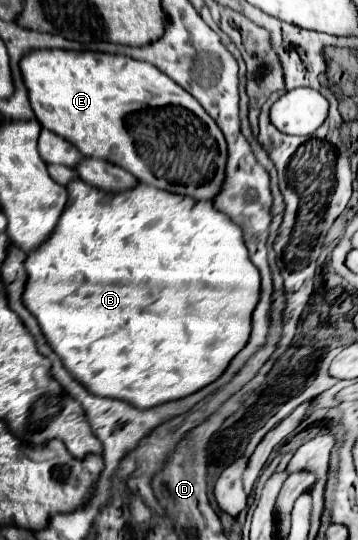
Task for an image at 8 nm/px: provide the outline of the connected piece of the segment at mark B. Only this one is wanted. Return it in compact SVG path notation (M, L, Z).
M81 178L73 180L67 188L69 188L69 202L59 218L55 232L37 250L33 250L27 256L25 268L29 278L27 278L23 302L39 320L43 334L47 336L51 348L61 358L69 374L75 380L83 382L83 386L91 394L97 394L101 398L107 396L113 400L123 400L135 408L155 408L159 404L185 398L201 390L205 384L215 382L227 370L229 362L245 348L245 342L249 340L251 334L251 316L259 302L261 276L259 270L253 266L253 262L249 262L241 228L233 224L229 216L215 210L211 202L169 194L165 190L147 184L137 184L135 188L113 196L111 194L107 196L101 190L85 184Z

